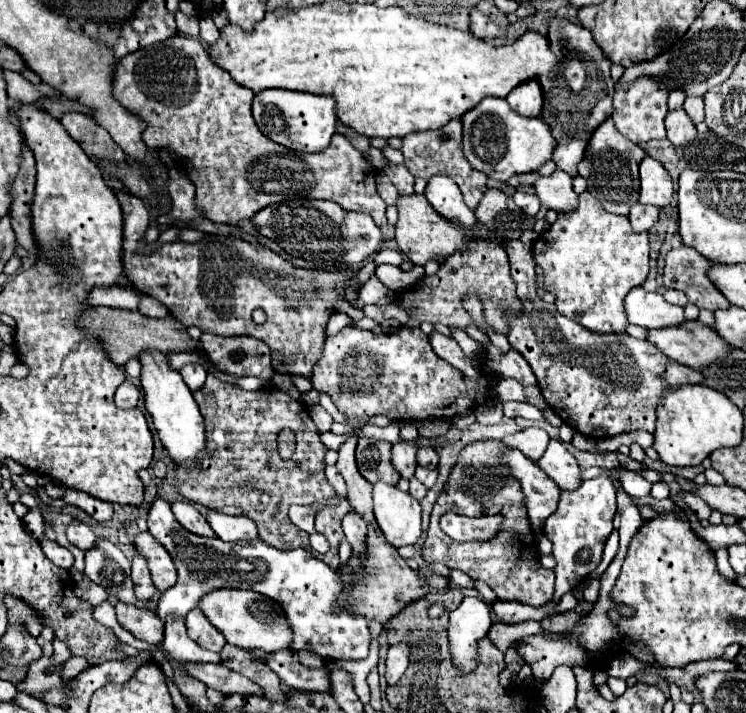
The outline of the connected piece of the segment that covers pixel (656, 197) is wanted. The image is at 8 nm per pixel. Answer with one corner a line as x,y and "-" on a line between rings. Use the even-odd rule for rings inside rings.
645,156
641,166
641,192
639,192
639,202
651,204
657,208
663,208
671,202
673,196
673,182
663,164
651,156

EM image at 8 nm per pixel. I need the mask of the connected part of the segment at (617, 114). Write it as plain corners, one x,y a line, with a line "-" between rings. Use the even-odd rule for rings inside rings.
637,80
631,84
631,88
623,88
623,84
617,84
615,96
613,96
613,122
617,130
629,138
635,144
645,144
649,140
663,140
665,138
665,114
667,114
667,96
669,92
663,92
663,86
651,84
651,80

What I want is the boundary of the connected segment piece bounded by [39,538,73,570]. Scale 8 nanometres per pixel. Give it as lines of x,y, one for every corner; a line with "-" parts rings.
41,538
39,542
41,542
41,548
43,548
45,556
47,556
51,562
55,562
57,566
67,568
67,570
73,566
73,554
71,554
67,548
59,546
57,542
53,542
53,540
49,540
49,538

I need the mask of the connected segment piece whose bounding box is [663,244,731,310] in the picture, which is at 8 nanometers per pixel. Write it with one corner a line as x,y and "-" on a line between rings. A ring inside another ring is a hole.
683,244
679,248
671,248
665,256
665,288
683,290
689,302
693,302
699,308
729,308
729,300
717,290
717,286
707,276
707,270
711,266
713,262
701,256
691,246

